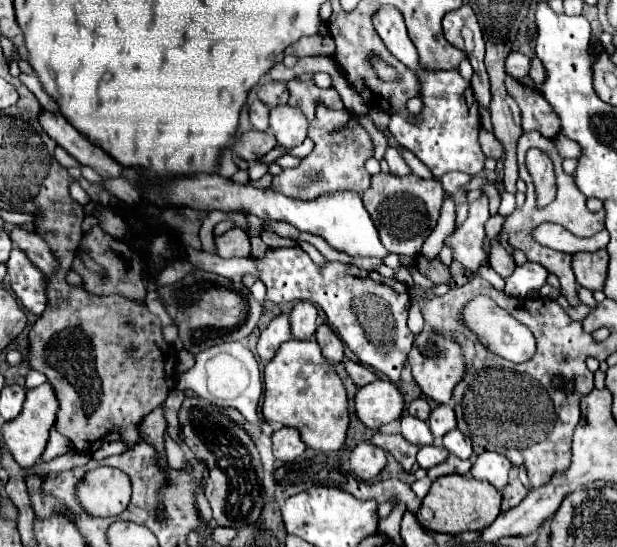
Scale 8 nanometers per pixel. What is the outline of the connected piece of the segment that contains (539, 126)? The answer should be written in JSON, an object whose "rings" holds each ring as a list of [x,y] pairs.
{"rings":[[[506,76],[506,88],[512,94],[512,98],[520,104],[522,110],[522,128],[524,132],[538,130],[546,138],[554,138],[560,132],[558,116],[554,116],[554,108],[546,104],[546,98],[530,86],[524,86],[512,76]]]}

